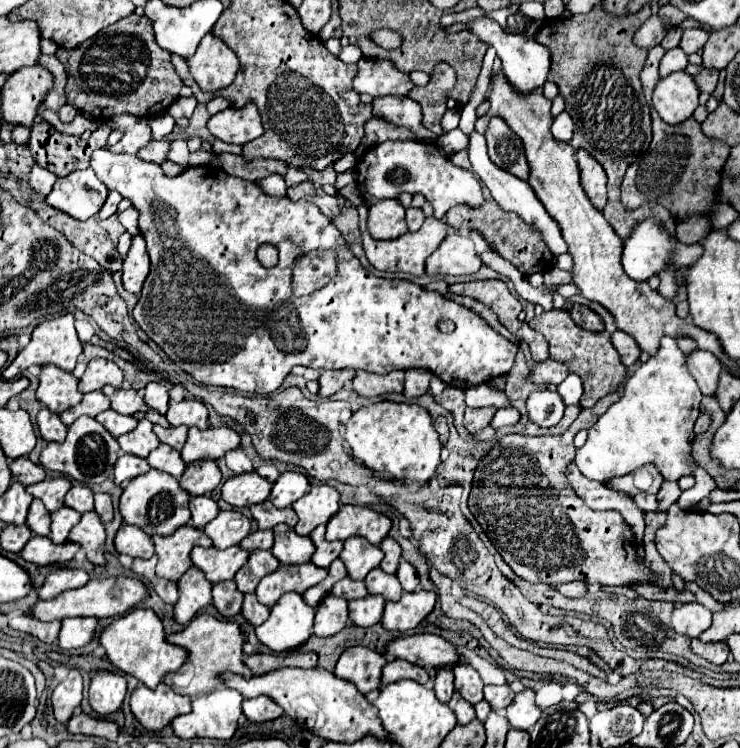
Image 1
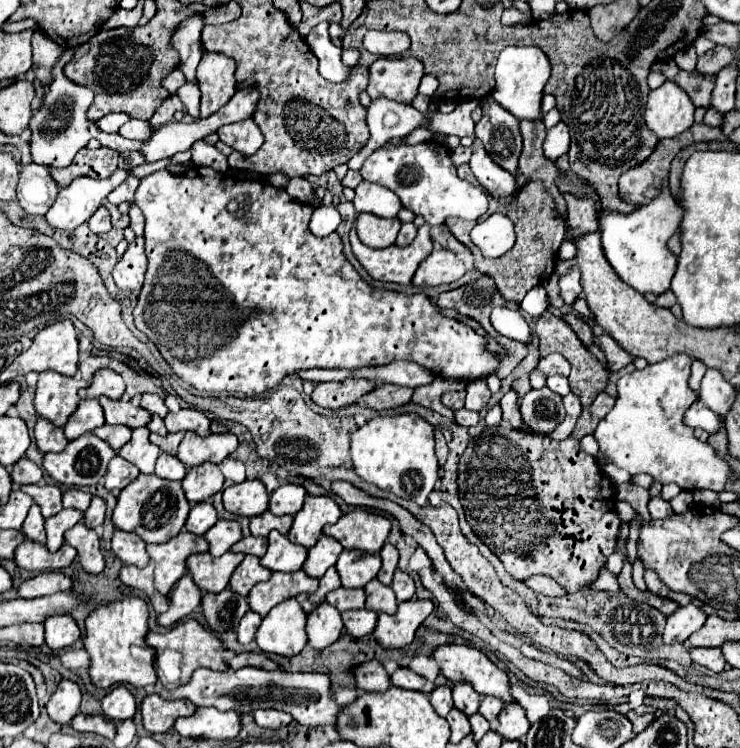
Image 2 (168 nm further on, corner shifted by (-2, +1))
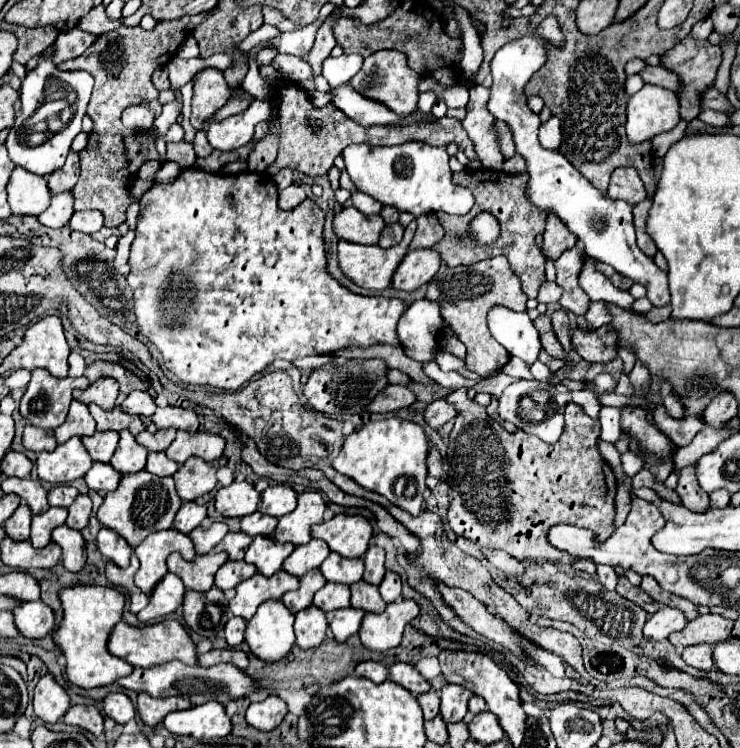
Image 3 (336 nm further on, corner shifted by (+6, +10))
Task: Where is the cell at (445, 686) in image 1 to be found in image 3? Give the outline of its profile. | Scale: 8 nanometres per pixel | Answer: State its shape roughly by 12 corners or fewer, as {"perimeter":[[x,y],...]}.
{"perimeter":[[435,690],[417,696],[425,720],[439,714],[439,694]]}

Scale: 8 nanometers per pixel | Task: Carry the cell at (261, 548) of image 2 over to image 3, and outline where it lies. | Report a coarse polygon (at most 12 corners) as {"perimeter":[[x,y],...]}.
{"perimeter":[[229,532],[215,546],[229,560],[243,560],[253,538],[243,532]]}

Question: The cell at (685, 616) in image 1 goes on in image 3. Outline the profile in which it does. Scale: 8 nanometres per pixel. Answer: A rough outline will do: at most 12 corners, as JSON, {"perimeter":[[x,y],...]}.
{"perimeter":[[661,606],[643,626],[649,642],[683,630],[681,610]]}

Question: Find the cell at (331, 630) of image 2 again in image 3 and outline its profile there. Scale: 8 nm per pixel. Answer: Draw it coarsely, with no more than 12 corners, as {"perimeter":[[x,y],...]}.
{"perimeter":[[309,606],[295,616],[299,648],[319,646],[327,632],[325,612]]}

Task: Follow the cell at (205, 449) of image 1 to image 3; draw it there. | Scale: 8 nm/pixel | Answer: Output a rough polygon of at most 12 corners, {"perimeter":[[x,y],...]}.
{"perimeter":[[179,430],[165,454],[183,464],[191,456],[221,458],[225,440],[207,432]]}

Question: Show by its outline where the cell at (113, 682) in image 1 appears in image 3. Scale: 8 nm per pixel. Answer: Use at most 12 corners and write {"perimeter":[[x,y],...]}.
{"perimeter":[[113,692],[103,700],[105,716],[127,724],[135,706],[125,694]]}

